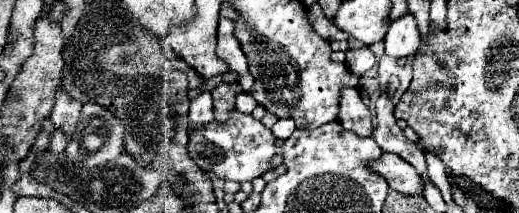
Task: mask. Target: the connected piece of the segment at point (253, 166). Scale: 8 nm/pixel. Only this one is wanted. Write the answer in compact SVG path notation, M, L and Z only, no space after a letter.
M234 111L224 125L212 121L204 129L190 131L188 155L196 161L200 169L214 173L220 179L238 181L238 183L254 181L256 177L272 169L272 157L276 153L278 147L274 145L272 131L266 129L260 121L256 121L252 115L244 115L240 111Z

